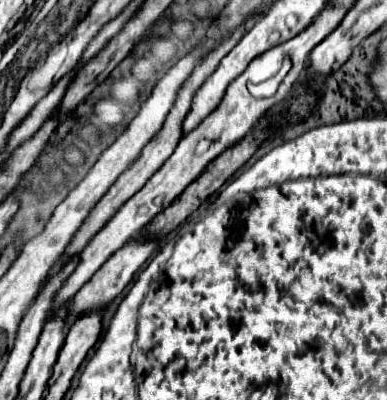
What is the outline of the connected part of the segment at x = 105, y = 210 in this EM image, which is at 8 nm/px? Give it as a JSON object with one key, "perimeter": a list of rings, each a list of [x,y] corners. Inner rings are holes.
{"perimeter":[[[248,19],[248,23],[244,23],[244,27],[240,27],[240,35],[236,35],[236,39],[228,39],[228,43],[222,43],[222,47],[216,47],[216,51],[212,51],[212,55],[208,55],[208,59],[204,59],[204,63],[200,63],[200,67],[196,67],[196,71],[192,71],[192,79],[188,79],[188,83],[184,83],[184,87],[180,87],[180,99],[176,99],[176,107],[170,111],[168,119],[164,121],[164,127],[160,129],[160,135],[156,135],[156,139],[152,139],[152,143],[148,143],[148,147],[144,147],[140,159],[136,159],[136,163],[126,171],[126,175],[120,175],[120,179],[112,185],[112,191],[108,191],[108,195],[104,195],[104,199],[96,205],[96,211],[92,211],[92,215],[84,221],[84,227],[80,227],[80,231],[74,235],[68,251],[64,253],[64,259],[60,265],[56,265],[56,269],[52,273],[56,273],[66,261],[68,261],[68,255],[72,255],[72,251],[82,251],[88,241],[92,239],[92,235],[96,235],[96,231],[100,227],[104,227],[104,223],[108,223],[110,215],[116,213],[116,207],[120,207],[120,203],[124,203],[124,199],[128,199],[128,195],[134,195],[136,191],[140,191],[140,187],[144,187],[144,183],[160,169],[160,165],[172,155],[172,151],[176,149],[178,141],[180,141],[180,119],[184,119],[184,111],[188,111],[188,103],[192,103],[192,91],[196,91],[196,87],[200,87],[200,83],[204,83],[204,79],[208,75],[212,75],[212,71],[218,67],[220,59],[232,51],[232,47],[242,39],[242,35],[254,25],[256,21],[254,19]]]}

